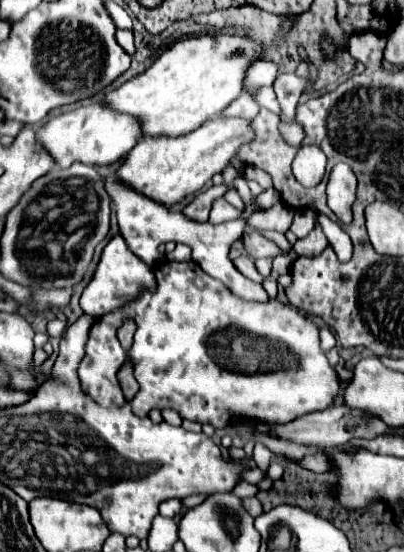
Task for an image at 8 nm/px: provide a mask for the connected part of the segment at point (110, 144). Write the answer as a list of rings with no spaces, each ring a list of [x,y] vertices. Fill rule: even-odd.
[[[93,103],[49,119],[35,131],[35,137],[57,167],[71,167],[73,161],[87,165],[111,165],[135,147],[135,143],[141,139],[141,133],[139,121],[135,121],[135,117],[107,109],[101,103]]]

